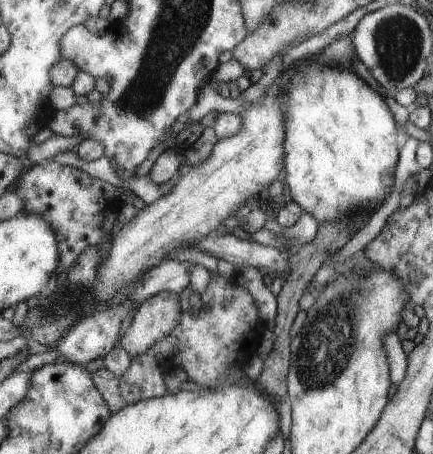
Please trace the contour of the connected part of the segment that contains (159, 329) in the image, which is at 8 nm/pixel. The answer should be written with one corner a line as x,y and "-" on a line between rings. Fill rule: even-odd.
160,291
137,306
129,327
119,337
121,349
129,356
144,354
152,343
171,334
179,323
180,305
176,292

